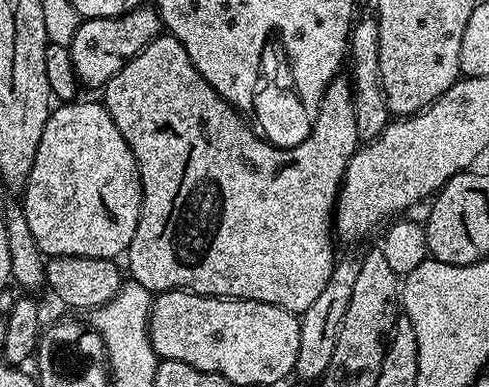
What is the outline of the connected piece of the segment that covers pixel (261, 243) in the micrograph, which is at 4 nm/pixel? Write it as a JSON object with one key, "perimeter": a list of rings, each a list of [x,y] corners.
{"perimeter":[[[159,35],[155,41],[148,42],[131,61],[104,87],[104,104],[112,115],[112,123],[124,135],[128,147],[138,164],[138,177],[142,181],[142,210],[136,223],[136,235],[132,235],[132,243],[124,254],[124,261],[130,264],[129,276],[140,287],[149,289],[157,295],[168,289],[184,289],[187,293],[199,293],[205,297],[224,297],[235,301],[259,301],[272,303],[289,313],[301,315],[316,303],[320,291],[328,283],[328,275],[332,275],[336,254],[336,237],[332,232],[332,218],[338,204],[338,191],[346,174],[352,155],[360,147],[356,135],[356,111],[354,110],[354,91],[345,76],[339,75],[324,91],[324,99],[313,114],[311,133],[299,146],[291,149],[281,149],[271,145],[252,128],[251,122],[246,122],[239,110],[231,107],[219,93],[196,71],[192,59],[188,59],[188,51],[176,38],[169,35]]]}

